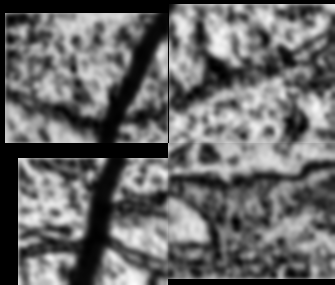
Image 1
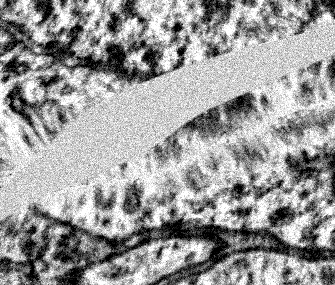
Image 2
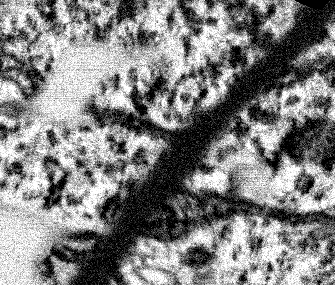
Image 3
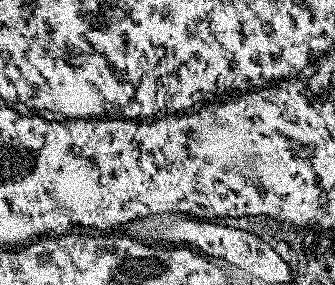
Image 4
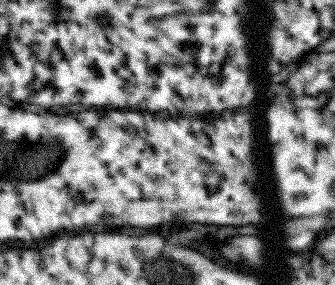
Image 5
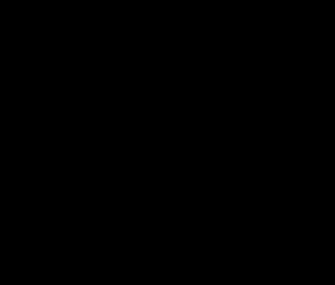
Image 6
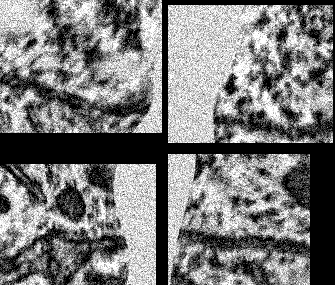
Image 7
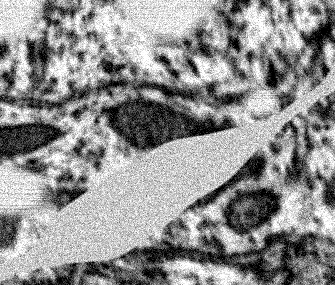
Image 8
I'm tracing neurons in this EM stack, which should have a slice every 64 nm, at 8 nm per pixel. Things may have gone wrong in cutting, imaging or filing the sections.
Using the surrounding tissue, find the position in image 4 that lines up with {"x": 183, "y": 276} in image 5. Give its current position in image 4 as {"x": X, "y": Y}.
{"x": 177, "y": 270}

